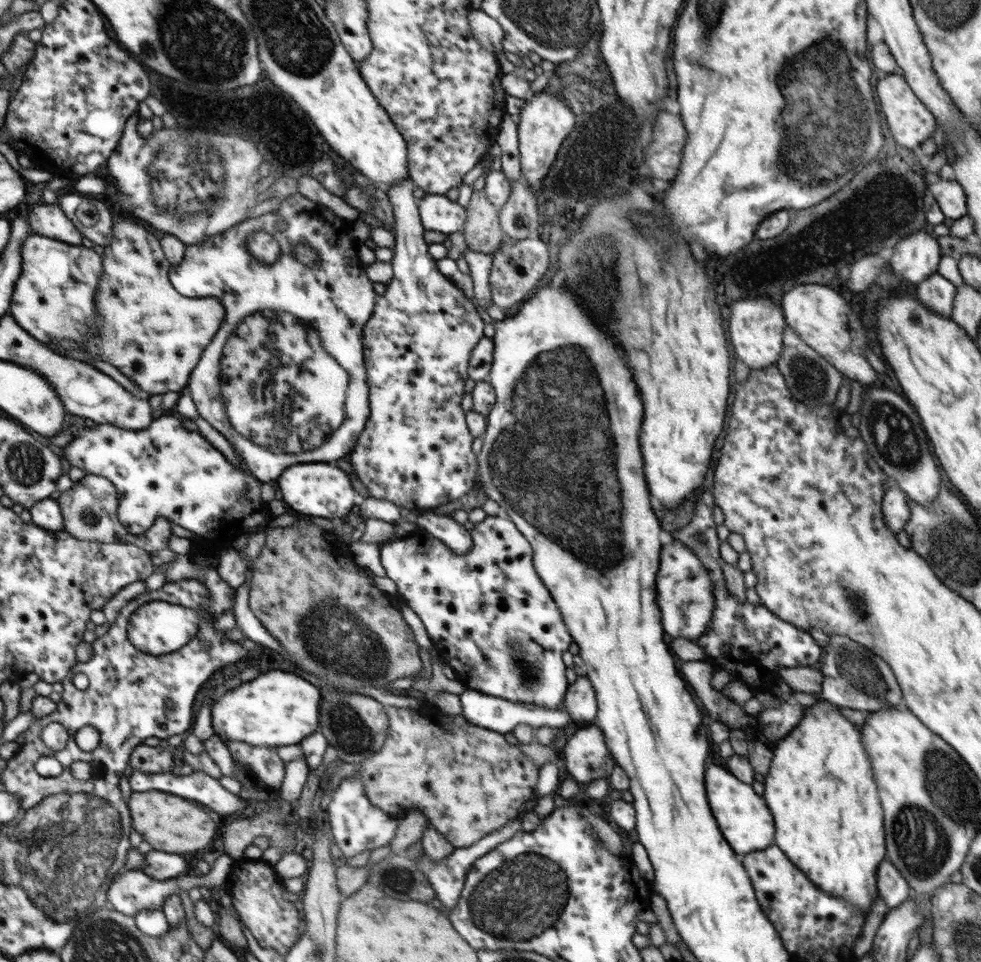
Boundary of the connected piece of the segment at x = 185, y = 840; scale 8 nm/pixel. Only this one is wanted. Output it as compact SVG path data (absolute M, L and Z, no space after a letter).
M151 790L133 792L127 805L133 828L153 849L170 854L196 855L210 844L216 824L204 810L196 808L190 801L161 790Z

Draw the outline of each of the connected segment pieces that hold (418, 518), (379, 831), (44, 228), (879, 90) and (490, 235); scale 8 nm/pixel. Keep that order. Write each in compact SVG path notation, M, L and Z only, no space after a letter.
M434 508L424 509L412 516L417 527L422 527L434 538L441 540L452 552L465 554L473 545L471 531L459 525L452 515L436 515Z
M355 775L344 778L336 789L333 789L332 800L328 804L328 814L335 844L346 858L388 846L395 838L399 825L399 820L392 819L392 816L380 811L368 800L361 778Z
M34 206L28 210L29 225L34 233L58 239L74 246L82 245L84 235L58 206Z
M895 73L881 74L876 86L876 94L878 94L878 100L880 100L880 108L886 116L886 122L898 145L910 149L920 147L933 134L934 128L936 128L935 116L914 94L902 75Z
M482 190L473 191L465 211L467 219L462 229L467 247L472 252L493 254L505 239L500 228L499 208L491 204Z

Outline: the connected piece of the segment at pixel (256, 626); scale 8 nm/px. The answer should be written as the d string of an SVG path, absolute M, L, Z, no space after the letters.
M244 583L237 588L234 596L233 610L236 618L236 627L240 628L248 639L284 654L282 644L280 644L278 640L274 640L274 636L264 628L264 625L256 619L256 616L250 611L250 589L251 586Z

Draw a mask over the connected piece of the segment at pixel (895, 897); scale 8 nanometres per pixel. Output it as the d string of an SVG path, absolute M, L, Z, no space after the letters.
M883 860L879 864L876 870L876 888L890 909L902 905L911 896L908 882L902 878L902 874L890 861Z

